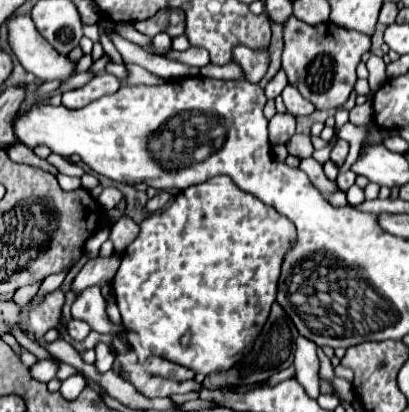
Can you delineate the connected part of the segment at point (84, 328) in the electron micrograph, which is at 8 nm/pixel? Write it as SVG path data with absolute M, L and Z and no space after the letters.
M71 319L71 321L69 321L69 335L71 335L71 337L75 337L77 341L85 339L89 331L91 331L91 327L89 327L87 323L77 321L77 319Z

